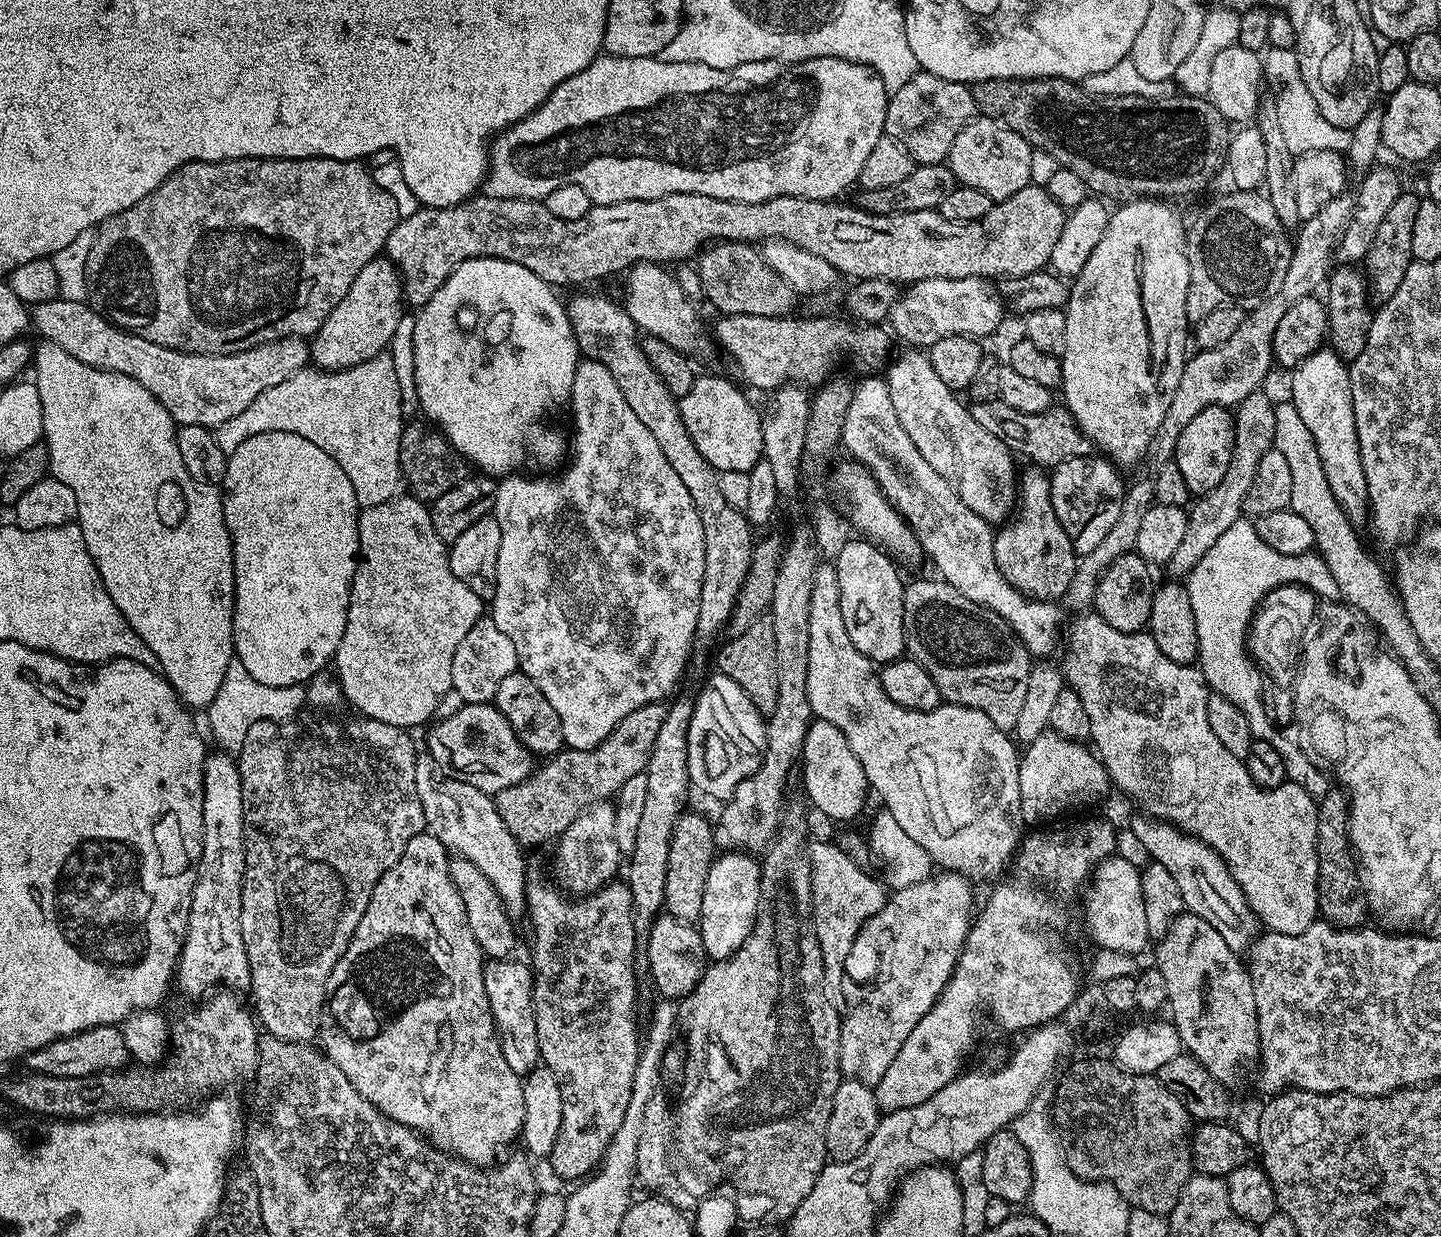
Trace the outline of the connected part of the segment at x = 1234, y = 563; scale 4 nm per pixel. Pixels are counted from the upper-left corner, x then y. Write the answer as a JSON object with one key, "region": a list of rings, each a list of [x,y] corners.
{"region":[[[1241,518],[1202,554],[1202,558],[1192,567],[1186,576],[1186,587],[1190,594],[1190,607],[1194,610],[1194,622],[1198,626],[1198,667],[1204,676],[1204,682],[1212,692],[1222,694],[1222,698],[1230,698],[1242,714],[1246,714],[1246,722],[1250,722],[1253,737],[1270,742],[1278,754],[1282,754],[1282,762],[1286,766],[1286,777],[1291,783],[1302,786],[1314,798],[1325,796],[1330,790],[1329,773],[1323,772],[1300,749],[1295,739],[1283,736],[1279,727],[1266,718],[1261,697],[1261,683],[1258,682],[1258,671],[1249,668],[1251,658],[1245,648],[1242,630],[1248,630],[1246,620],[1248,613],[1258,609],[1262,599],[1275,588],[1291,584],[1293,581],[1307,581],[1313,588],[1329,596],[1340,595],[1338,583],[1330,574],[1326,562],[1316,550],[1294,554],[1280,554],[1272,550],[1259,537],[1255,523],[1251,519]]]}

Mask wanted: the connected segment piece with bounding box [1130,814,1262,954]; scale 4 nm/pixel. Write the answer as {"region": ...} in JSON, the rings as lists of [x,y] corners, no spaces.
{"region":[[[1147,814],[1139,815],[1130,820],[1130,827],[1146,845],[1149,857],[1170,870],[1174,882],[1178,882],[1178,890],[1182,890],[1185,909],[1198,914],[1200,918],[1206,918],[1206,922],[1210,922],[1210,926],[1214,926],[1214,930],[1226,938],[1226,946],[1230,946],[1232,952],[1247,953],[1262,925],[1256,919],[1250,902],[1246,902],[1242,886],[1238,886],[1234,874],[1230,874],[1228,863],[1209,844],[1183,832],[1175,824],[1157,820]]]}

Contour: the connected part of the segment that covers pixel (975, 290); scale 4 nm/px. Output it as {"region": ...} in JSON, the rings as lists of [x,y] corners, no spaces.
{"region":[[[930,278],[918,280],[915,284],[909,284],[897,295],[894,306],[890,310],[887,323],[892,324],[891,331],[905,340],[905,345],[915,346],[920,350],[931,348],[934,342],[938,342],[947,336],[970,336],[973,338],[985,338],[1000,324],[1000,319],[1006,313],[1006,304],[998,295],[997,289],[992,288],[984,278],[962,278],[951,280],[950,278]]]}

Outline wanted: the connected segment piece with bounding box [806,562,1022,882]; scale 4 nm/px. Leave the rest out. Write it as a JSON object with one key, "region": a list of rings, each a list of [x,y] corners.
{"region":[[[817,563],[812,576],[809,618],[806,694],[813,717],[842,730],[842,738],[850,742],[850,750],[854,750],[858,762],[862,762],[862,770],[866,770],[871,791],[880,795],[882,808],[891,812],[902,830],[926,850],[933,865],[946,872],[962,874],[973,882],[995,881],[1001,875],[999,872],[1015,857],[1022,839],[1018,790],[1021,753],[1013,737],[994,726],[982,710],[961,704],[944,702],[934,710],[919,712],[898,706],[898,702],[890,702],[872,661],[860,653],[858,646],[850,642],[850,634],[846,634],[838,594],[838,574],[831,563]]]}

